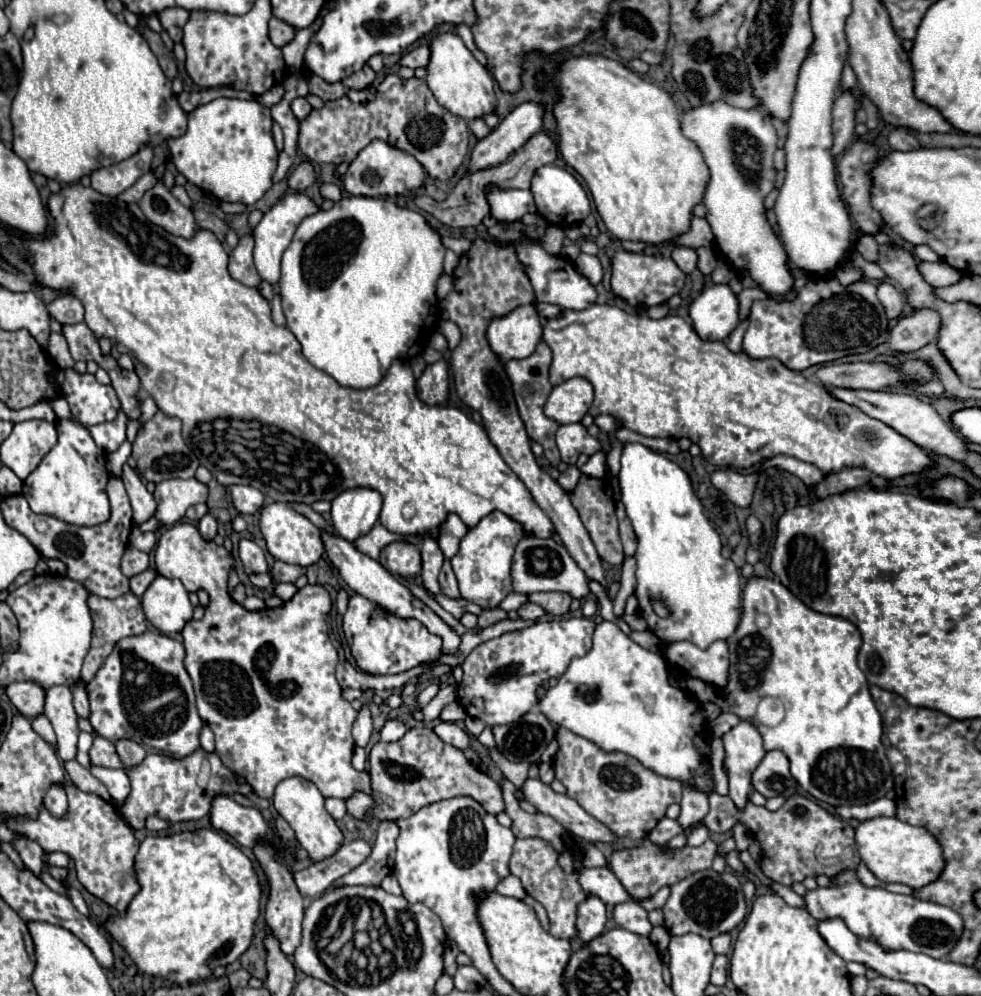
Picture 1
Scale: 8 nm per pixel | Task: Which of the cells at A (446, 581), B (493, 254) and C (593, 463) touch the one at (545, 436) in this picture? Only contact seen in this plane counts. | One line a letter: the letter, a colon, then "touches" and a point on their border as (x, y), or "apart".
A: apart
B: touches (515, 402)
C: apart

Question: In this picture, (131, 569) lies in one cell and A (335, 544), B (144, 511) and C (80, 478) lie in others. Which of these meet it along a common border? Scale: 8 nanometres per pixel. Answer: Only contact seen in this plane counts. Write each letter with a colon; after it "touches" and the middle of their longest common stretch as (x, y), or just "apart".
A: apart
B: apart
C: apart

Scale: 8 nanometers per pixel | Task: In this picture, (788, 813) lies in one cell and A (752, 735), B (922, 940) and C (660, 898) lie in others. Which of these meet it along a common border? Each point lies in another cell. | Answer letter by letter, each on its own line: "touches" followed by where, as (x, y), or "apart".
A: touches (735, 804)
B: touches (843, 870)
C: apart

